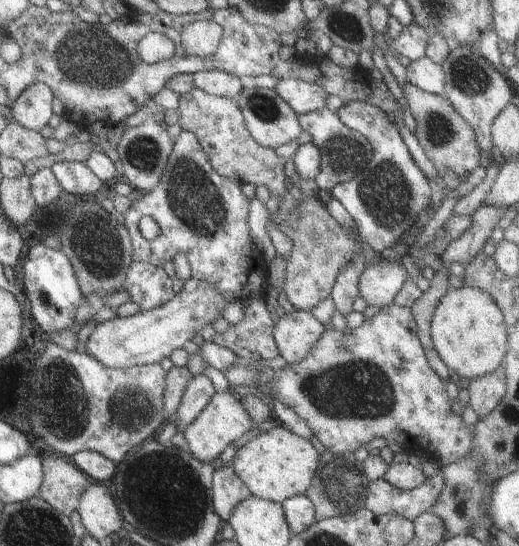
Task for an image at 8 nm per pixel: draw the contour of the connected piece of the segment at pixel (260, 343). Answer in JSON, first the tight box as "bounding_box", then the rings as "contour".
{"bounding_box":[212,291,278,361],"contour":[[[249,291],[247,300],[247,315],[238,323],[231,324],[223,333],[215,333],[212,341],[218,346],[230,349],[238,358],[246,361],[257,361],[259,359],[269,359],[278,354],[275,342],[272,338],[273,321],[271,317],[265,315],[265,306],[257,303],[253,297],[257,297],[258,291]]]}

